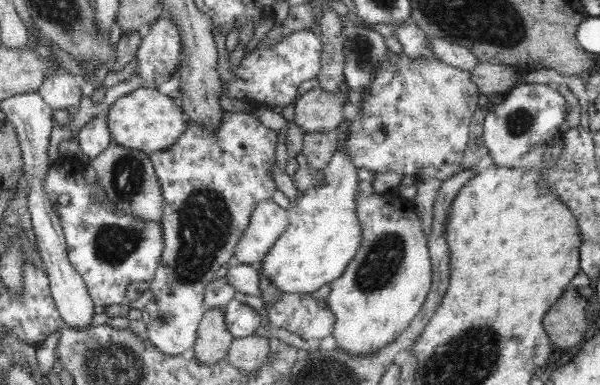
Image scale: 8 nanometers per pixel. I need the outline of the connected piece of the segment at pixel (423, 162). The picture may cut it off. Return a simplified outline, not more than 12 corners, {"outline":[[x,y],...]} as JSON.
{"outline":[[392,53],[348,129],[356,168],[445,180],[479,90]]}

